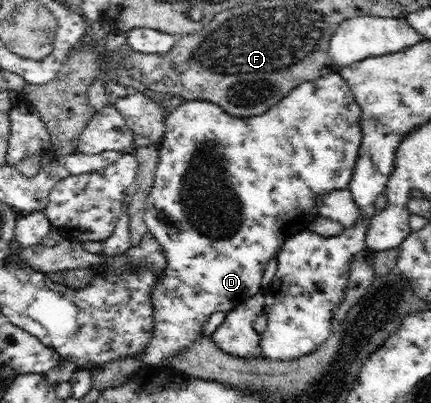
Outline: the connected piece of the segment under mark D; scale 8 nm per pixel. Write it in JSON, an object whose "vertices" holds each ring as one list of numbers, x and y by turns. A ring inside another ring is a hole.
{"vertices":[[338,71,323,75,314,81,305,81,297,85,290,95,281,99,280,103,273,105,263,115,250,118,238,118,226,113,219,105,204,100,184,101,175,108,166,119,166,131,158,141,159,158,153,185,146,197,146,207,143,220,149,232,156,238,158,245,162,246,166,256,167,267,162,271,162,279,154,285,154,291,150,291,150,303,154,306,152,323,154,326,152,339,148,347,142,353,140,360,148,366,163,368,166,359,174,357,184,348,190,347,203,334,204,325,212,313,216,311,232,311,246,299,254,297,262,290,262,276,268,261,274,258,288,236,310,229,311,223,318,216,317,199,322,194,329,194,332,190,346,189,352,179,354,168,359,158,359,149,362,143,363,133,360,125,362,109,356,101,348,82,342,78]]}

